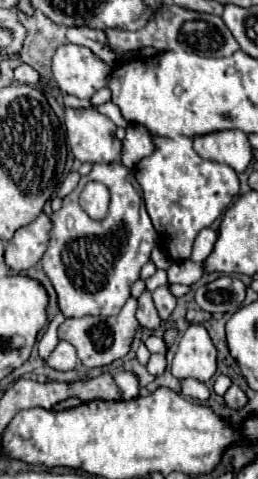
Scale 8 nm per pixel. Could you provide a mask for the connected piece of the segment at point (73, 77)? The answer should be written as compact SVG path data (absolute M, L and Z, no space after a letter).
M67 43L53 55L53 79L63 93L91 99L107 85L111 69L87 47Z

